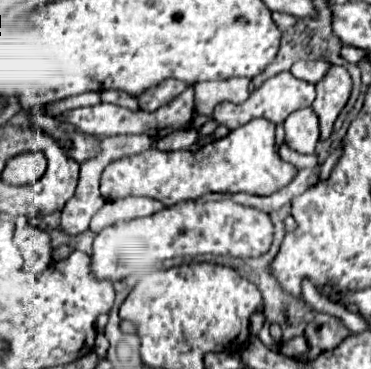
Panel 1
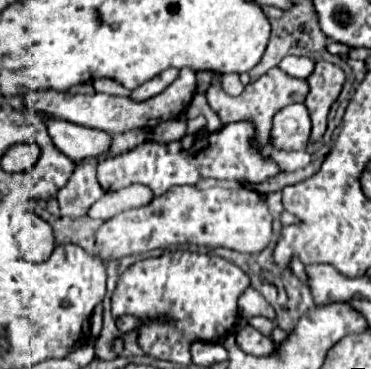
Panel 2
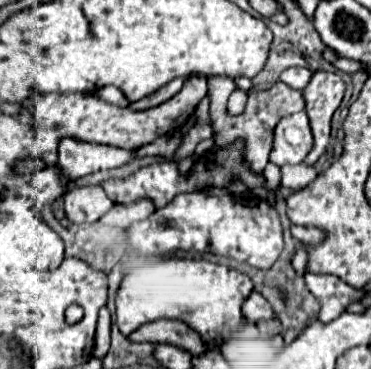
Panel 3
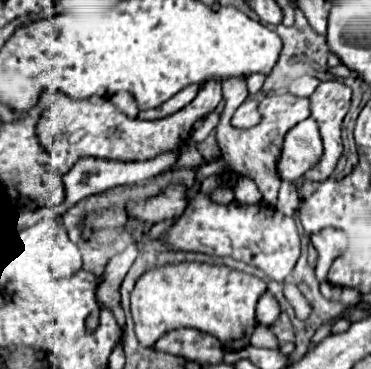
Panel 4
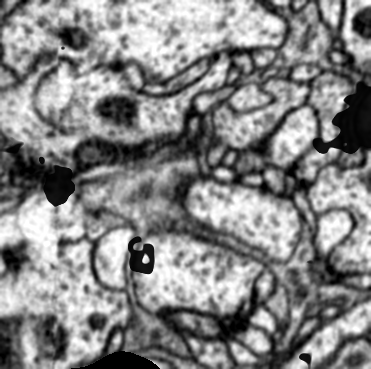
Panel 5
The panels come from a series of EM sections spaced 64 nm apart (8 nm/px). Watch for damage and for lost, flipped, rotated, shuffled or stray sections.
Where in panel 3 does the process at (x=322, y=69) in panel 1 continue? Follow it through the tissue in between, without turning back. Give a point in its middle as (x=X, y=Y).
(x=297, y=78)

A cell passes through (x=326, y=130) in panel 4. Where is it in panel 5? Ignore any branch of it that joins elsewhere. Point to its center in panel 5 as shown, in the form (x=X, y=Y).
(x=330, y=93)

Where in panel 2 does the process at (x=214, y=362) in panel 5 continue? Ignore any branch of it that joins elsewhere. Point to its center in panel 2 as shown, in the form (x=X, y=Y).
(x=204, y=353)

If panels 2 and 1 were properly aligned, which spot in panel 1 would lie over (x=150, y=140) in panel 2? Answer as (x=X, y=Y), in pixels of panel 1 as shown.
(x=151, y=152)

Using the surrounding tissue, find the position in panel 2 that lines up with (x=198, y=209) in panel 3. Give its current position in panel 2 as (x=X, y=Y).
(x=192, y=199)

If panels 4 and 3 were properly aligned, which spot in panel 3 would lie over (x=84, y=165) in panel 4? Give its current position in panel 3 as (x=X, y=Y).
(x=69, y=155)

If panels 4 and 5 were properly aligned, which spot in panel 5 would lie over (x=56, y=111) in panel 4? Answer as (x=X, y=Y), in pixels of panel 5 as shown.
(x=64, y=83)

